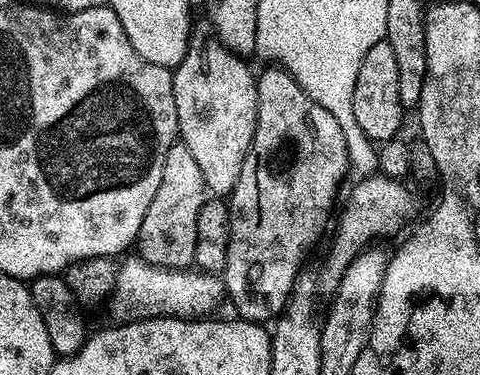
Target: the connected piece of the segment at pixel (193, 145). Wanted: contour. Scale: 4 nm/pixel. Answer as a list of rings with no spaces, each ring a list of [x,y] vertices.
[[[203,23],[193,26],[184,59],[172,70],[180,144],[188,147],[188,151],[195,157],[196,164],[200,166],[200,175],[204,175],[207,190],[213,196],[223,199],[229,198],[240,180],[240,171],[244,171],[244,159],[248,159],[248,151],[256,135],[258,82],[255,70],[250,70],[246,64],[237,53],[224,47],[224,43],[215,35],[209,24]]]

